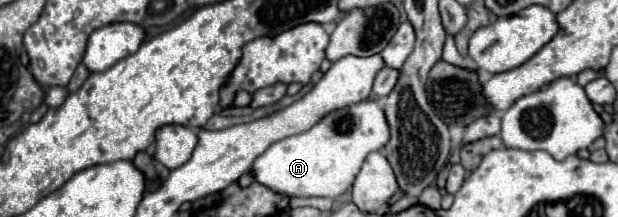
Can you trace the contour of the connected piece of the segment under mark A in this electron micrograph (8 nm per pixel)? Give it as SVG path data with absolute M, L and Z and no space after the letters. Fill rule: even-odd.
M361 101L347 109L335 109L309 131L285 137L261 153L249 175L267 189L287 197L339 197L351 185L361 163L371 151L379 151L389 141L389 125L377 101Z

